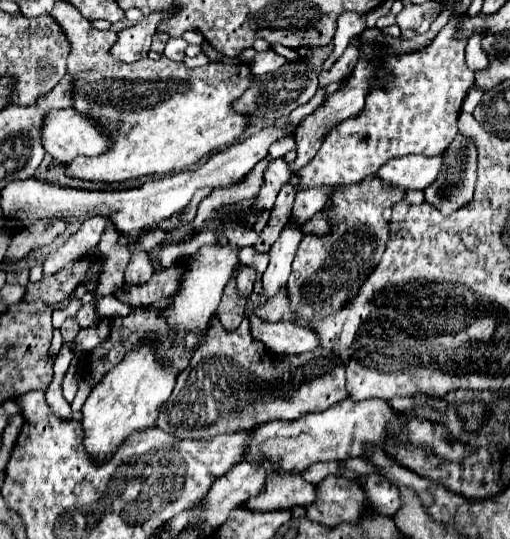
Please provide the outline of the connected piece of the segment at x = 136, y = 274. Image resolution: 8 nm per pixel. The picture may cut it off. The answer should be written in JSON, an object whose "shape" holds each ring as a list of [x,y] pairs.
{"shape":[[[134,251],[132,253],[132,259],[126,267],[126,283],[134,283],[134,285],[142,285],[146,283],[150,277],[152,277],[154,269],[148,261],[148,255],[142,255],[140,251]]]}

